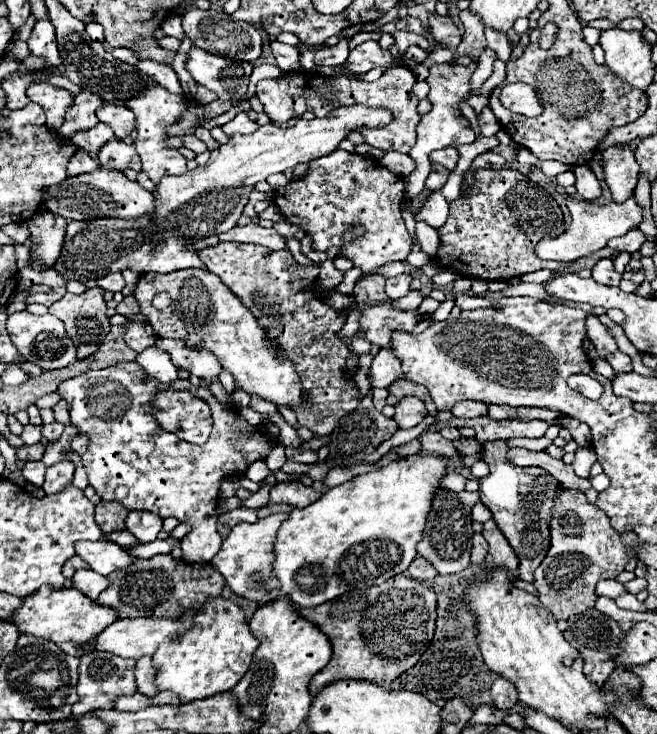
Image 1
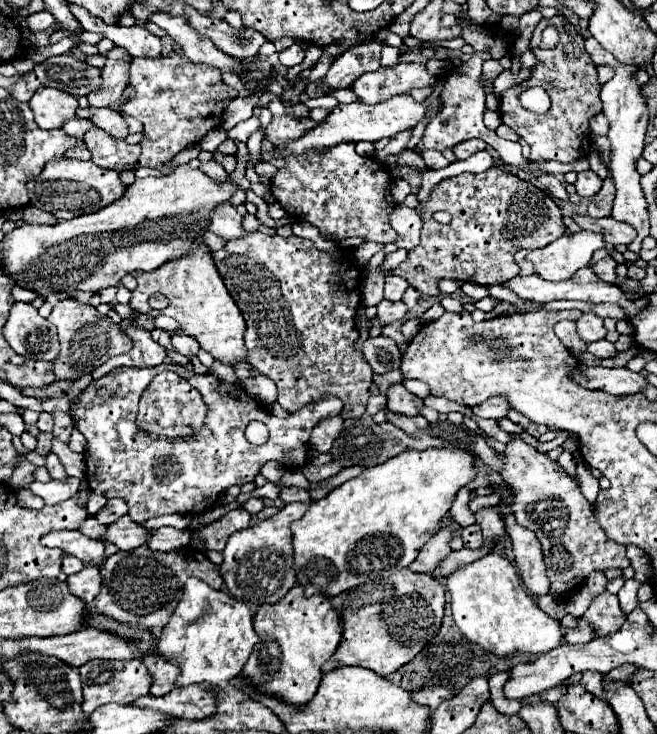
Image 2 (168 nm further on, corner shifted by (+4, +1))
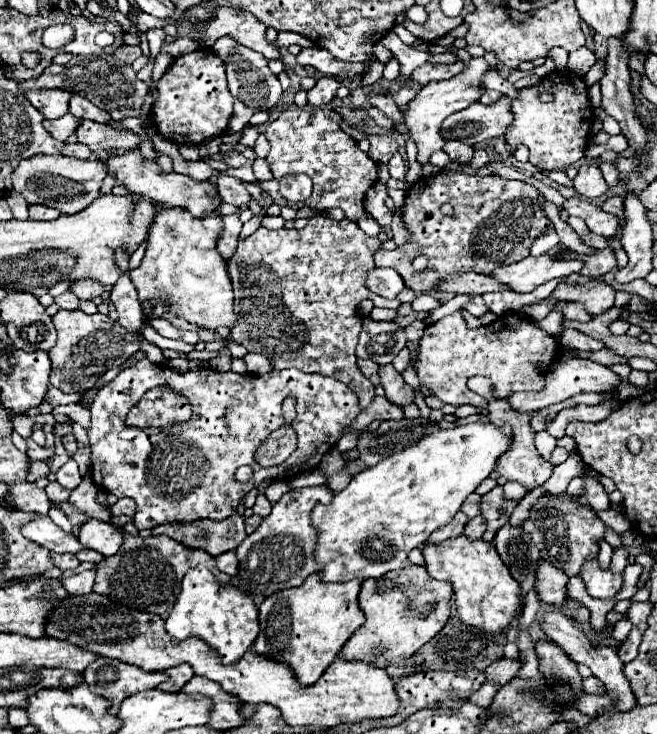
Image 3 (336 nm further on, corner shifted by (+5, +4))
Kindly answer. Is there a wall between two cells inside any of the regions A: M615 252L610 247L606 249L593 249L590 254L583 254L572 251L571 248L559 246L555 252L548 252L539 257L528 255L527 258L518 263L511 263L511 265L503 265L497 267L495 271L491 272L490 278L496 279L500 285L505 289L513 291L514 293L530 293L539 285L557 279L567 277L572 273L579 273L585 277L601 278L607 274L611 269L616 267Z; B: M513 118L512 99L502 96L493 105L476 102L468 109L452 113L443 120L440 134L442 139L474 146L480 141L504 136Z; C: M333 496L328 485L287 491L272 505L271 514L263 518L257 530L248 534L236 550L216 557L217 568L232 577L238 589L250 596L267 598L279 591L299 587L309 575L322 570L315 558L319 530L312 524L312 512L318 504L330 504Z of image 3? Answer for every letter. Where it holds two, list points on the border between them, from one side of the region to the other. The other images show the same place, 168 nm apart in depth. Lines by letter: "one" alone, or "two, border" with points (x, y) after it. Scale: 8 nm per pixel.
A: two, border (556, 252), (559, 258), (577, 259), (581, 263), (578, 272)
B: one
C: two, border (235, 550), (238, 569), (237, 574), (232, 578)

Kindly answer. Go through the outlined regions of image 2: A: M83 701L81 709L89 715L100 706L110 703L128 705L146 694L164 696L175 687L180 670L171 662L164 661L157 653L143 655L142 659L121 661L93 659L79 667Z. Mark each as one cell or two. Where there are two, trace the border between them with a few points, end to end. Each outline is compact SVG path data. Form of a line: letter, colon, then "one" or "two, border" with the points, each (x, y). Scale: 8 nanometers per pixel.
A: two, border (142, 659), (141, 661), (146, 666), (151, 678), (149, 692)

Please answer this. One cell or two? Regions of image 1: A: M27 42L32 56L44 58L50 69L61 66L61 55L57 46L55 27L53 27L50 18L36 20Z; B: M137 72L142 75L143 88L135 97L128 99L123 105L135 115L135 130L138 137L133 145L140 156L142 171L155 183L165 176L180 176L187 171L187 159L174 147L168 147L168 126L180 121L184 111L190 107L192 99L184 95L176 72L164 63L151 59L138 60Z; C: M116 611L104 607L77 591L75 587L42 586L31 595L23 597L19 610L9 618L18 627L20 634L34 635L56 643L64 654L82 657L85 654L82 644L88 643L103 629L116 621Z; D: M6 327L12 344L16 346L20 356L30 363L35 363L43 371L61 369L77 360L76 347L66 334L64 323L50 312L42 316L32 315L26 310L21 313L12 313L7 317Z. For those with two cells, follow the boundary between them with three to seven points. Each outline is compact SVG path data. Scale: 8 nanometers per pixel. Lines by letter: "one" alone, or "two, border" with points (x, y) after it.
A: one
B: two, border (142, 76), (148, 75), (173, 93), (181, 92)
C: one
D: one

